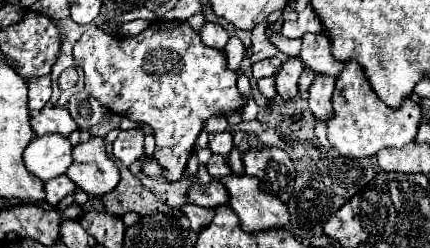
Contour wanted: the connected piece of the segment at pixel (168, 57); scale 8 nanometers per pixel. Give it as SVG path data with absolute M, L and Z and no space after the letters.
M158 19L136 37L116 37L104 33L96 25L88 25L86 33L74 45L74 61L84 71L86 93L98 99L108 111L152 127L156 139L154 159L166 169L168 181L178 181L182 177L196 139L210 117L240 111L248 103L248 97L244 97L236 85L238 71L228 69L226 53L202 45L198 33L194 33L186 21Z

